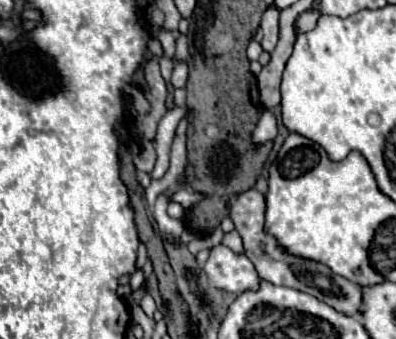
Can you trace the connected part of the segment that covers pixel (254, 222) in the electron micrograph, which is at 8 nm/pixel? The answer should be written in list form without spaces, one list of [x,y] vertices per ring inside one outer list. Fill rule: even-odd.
[[[257,189],[243,191],[243,195],[237,195],[237,199],[231,205],[231,219],[235,223],[235,229],[243,237],[245,253],[253,261],[259,277],[265,279],[265,281],[269,281],[269,283],[273,283],[273,285],[285,285],[285,287],[293,287],[297,291],[309,293],[315,299],[327,303],[329,307],[333,307],[335,311],[339,311],[343,315],[361,317],[361,311],[363,311],[361,289],[355,283],[351,283],[351,281],[347,281],[347,279],[331,273],[331,269],[325,267],[325,265],[321,265],[321,263],[307,261],[307,259],[293,257],[293,255],[285,253],[275,243],[273,237],[269,237],[269,235],[263,233],[263,223],[265,223],[263,215],[265,215],[265,197]]]

